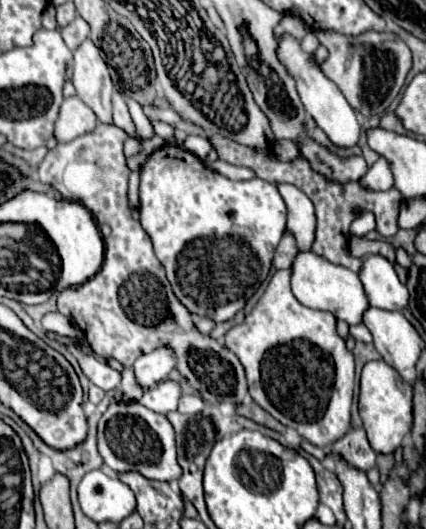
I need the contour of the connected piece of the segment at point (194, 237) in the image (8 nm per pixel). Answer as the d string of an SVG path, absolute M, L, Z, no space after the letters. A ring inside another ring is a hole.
M166 143L164 147L156 149L152 155L148 155L148 159L144 161L144 165L140 167L140 225L142 229L148 233L148 237L152 239L154 251L158 261L164 265L168 281L172 283L172 289L176 293L176 297L194 313L200 317L212 317L216 323L220 321L228 321L232 319L244 305L246 301L254 295L254 291L260 287L260 283L266 279L270 265L272 265L272 257L276 251L276 245L280 243L284 231L286 231L286 205L284 199L280 197L278 189L272 183L266 183L262 179L250 179L250 181L230 181L228 177L208 169L194 153L178 147L178 145L170 145Z

